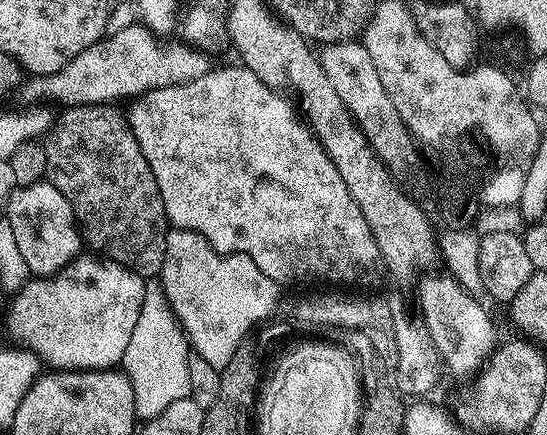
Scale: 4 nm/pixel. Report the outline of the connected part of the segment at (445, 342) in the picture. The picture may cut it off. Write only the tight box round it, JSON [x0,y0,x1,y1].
[419,272,497,374]

